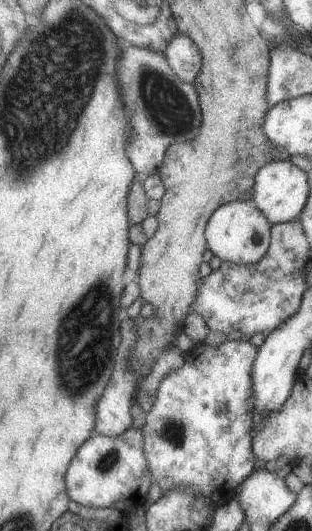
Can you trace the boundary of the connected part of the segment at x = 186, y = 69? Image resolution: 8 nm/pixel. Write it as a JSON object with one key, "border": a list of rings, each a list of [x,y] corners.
{"border":[[[178,33],[164,51],[169,63],[183,81],[194,84],[200,75],[204,57],[191,36]]]}

